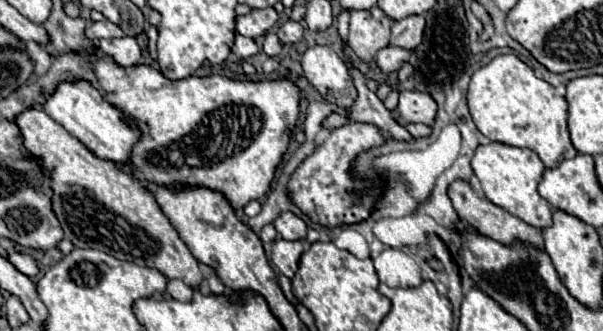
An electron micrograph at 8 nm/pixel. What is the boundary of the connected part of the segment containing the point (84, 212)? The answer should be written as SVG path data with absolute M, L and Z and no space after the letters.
M42 108L22 112L16 124L22 130L24 146L52 170L54 212L64 228L64 236L76 248L94 248L124 262L156 268L166 278L178 278L190 288L198 288L204 282L198 260L190 254L186 242L178 238L178 230L170 226L170 218L158 210L158 202L150 198L150 190L132 174L118 170L114 162L94 158L78 138L54 122Z

